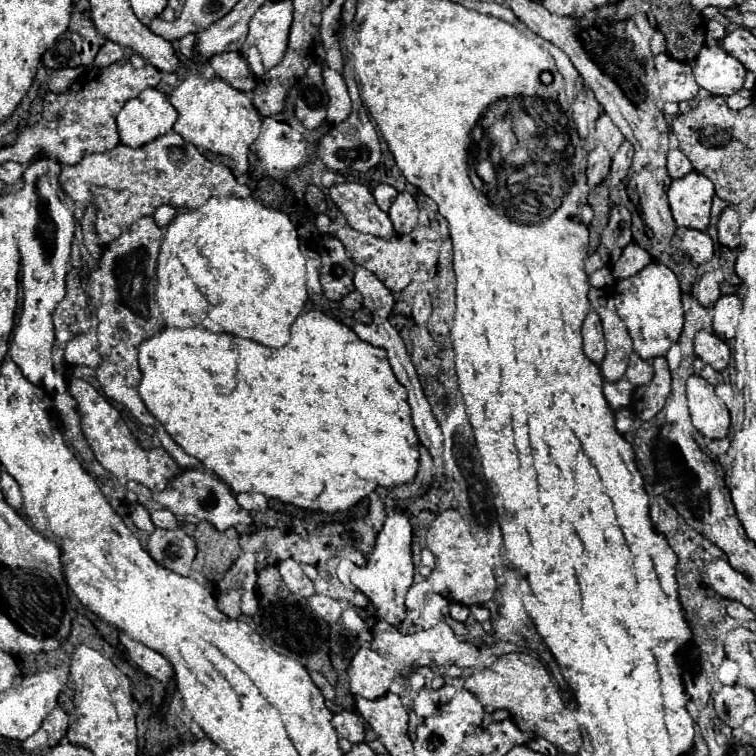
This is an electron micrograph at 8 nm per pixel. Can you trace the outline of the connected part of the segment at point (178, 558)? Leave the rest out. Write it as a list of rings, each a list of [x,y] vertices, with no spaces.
[[[155,528],[147,540],[145,550],[163,568],[175,574],[189,576],[195,558],[195,542],[179,528]]]

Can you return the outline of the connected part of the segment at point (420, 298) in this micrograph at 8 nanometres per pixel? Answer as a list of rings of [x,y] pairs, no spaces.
[[[427,292],[417,294],[415,300],[413,300],[411,310],[413,310],[413,322],[415,322],[415,326],[425,326],[429,316],[431,316],[431,296]]]

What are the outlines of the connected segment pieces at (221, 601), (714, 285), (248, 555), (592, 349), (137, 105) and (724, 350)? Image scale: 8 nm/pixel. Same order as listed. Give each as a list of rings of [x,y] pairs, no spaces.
[[[225,592],[217,598],[217,608],[231,618],[239,616],[239,596],[233,596],[233,592]]]
[[[707,272],[707,274],[703,274],[703,278],[699,280],[699,284],[697,284],[697,298],[699,298],[699,302],[705,306],[705,308],[713,308],[715,306],[715,302],[719,300],[719,296],[721,296],[721,292],[719,292],[719,282],[715,280],[715,276],[713,276],[713,272]]]
[[[241,552],[239,554],[239,558],[237,558],[237,566],[241,568],[241,570],[245,570],[247,574],[253,574],[253,572],[257,572],[257,556],[253,554],[253,552]]]
[[[589,310],[583,322],[583,352],[595,364],[599,364],[605,354],[603,340],[601,340],[601,320],[593,310]]]
[[[155,88],[143,90],[131,98],[117,114],[119,142],[131,148],[139,148],[153,138],[171,130],[177,120],[175,108]]]
[[[707,330],[697,332],[695,336],[695,352],[715,370],[721,370],[727,366],[729,358],[731,358],[731,350],[725,342],[721,342],[717,336],[713,336]]]

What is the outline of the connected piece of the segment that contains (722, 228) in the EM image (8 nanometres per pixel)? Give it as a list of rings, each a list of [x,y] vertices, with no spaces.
[[[727,208],[723,214],[721,214],[721,220],[717,224],[717,230],[719,230],[719,242],[723,246],[729,246],[729,248],[735,248],[741,244],[741,234],[739,234],[739,216],[733,208]]]

